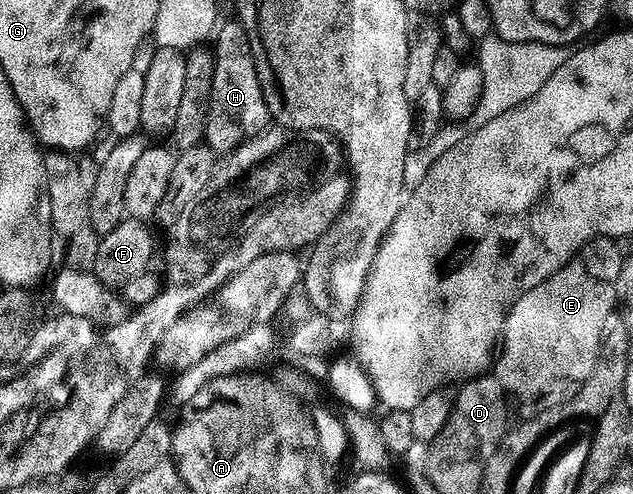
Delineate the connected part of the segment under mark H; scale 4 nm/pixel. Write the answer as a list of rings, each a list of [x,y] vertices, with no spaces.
[[[239,21],[232,22],[222,22],[216,28],[217,44],[212,44],[211,47],[215,61],[215,77],[211,81],[211,97],[203,142],[206,147],[218,153],[234,151],[241,143],[260,135],[271,123],[249,38]]]

